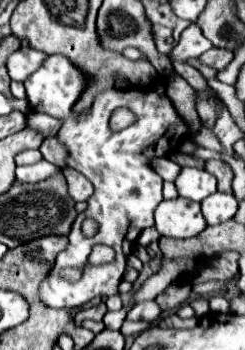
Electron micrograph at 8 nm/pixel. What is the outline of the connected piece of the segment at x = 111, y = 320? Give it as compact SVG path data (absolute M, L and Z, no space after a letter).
M123 307L123 309L119 309L119 311L107 311L105 317L103 317L105 327L107 327L107 329L121 329L127 311L129 311L127 307Z

